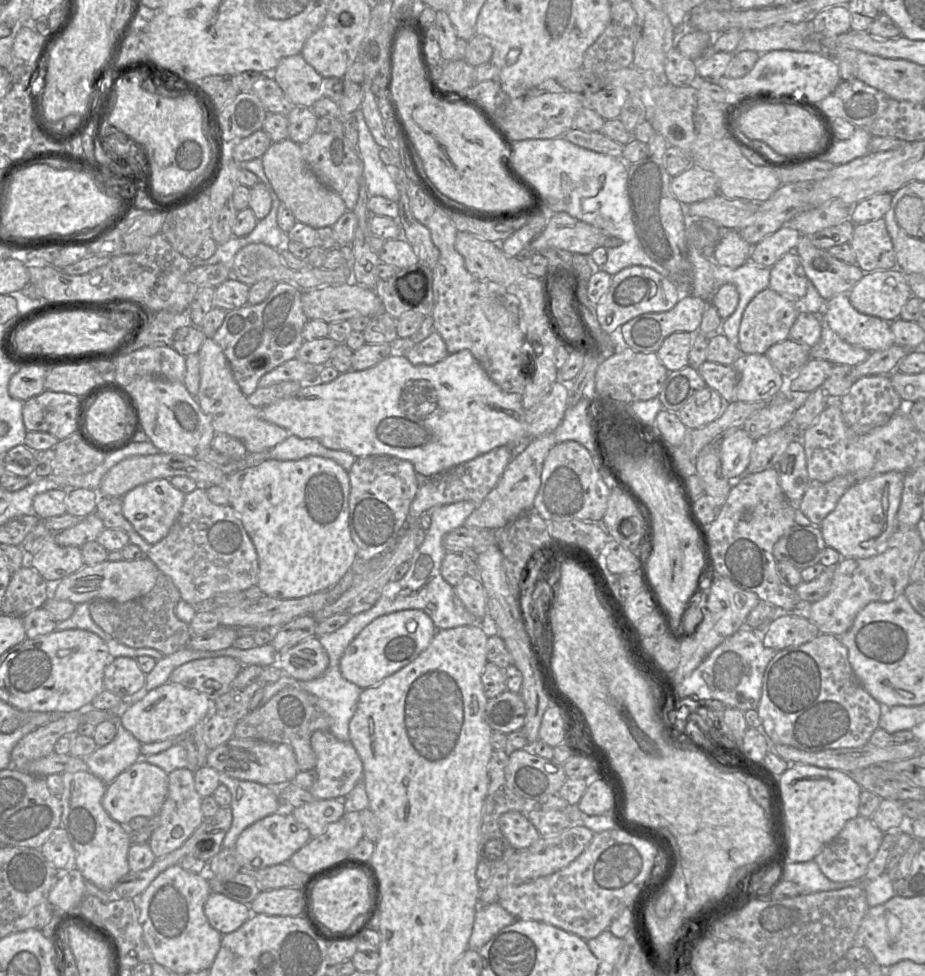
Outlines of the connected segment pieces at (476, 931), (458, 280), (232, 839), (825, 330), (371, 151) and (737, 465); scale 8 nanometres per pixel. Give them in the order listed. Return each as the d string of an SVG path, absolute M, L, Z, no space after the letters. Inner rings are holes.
M498 902L489 905L480 905L469 939L469 949L479 950L495 934L516 920L517 919Z
M409 178L407 195L414 217L430 230L432 241L440 251L439 260L432 269L434 330L445 341L449 354L469 350L502 390L522 394L531 380L528 375L532 368L517 299L505 290L495 290L467 270L463 256L455 248L458 231L449 214L435 205Z
M219 773L219 781L231 793L230 808L232 825L227 831L222 846L234 848L235 843L248 826L256 821L276 813L282 808L277 789L252 781L239 780Z
M821 320L821 336L817 344L809 349L810 359L821 359L831 364L842 364L854 367L864 362L871 352L853 346L842 340L828 325Z
M363 112L354 113L358 124L358 151L364 163L363 178L370 196L382 196L394 202L400 199L394 172L380 158L381 147L375 141Z
M743 428L731 431L719 441L722 472L727 479L736 481L746 473L754 442Z

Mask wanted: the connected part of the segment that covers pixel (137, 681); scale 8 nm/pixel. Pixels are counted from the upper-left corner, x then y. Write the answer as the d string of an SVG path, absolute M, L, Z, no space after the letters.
M117 657L108 662L104 670L104 689L122 697L138 692L145 685L146 674L135 658Z

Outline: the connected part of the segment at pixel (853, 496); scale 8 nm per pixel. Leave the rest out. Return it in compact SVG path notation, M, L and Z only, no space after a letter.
M891 471L851 486L820 525L826 547L835 549L842 558L870 558L878 555L898 529L897 512L902 498L903 480L904 473Z

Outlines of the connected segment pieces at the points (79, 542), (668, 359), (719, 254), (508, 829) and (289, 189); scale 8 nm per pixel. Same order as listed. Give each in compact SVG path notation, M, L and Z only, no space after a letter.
M92 513L82 518L75 526L54 533L54 538L60 546L82 547L88 542L97 541L105 528L101 518Z
M676 332L664 340L656 354L668 372L678 371L689 365L689 352L694 335Z
M738 229L724 230L714 246L712 259L721 266L737 268L750 260L753 245L746 242Z
M508 811L499 818L499 827L514 850L529 847L540 838L540 834L526 813Z
M289 138L272 142L261 157L264 172L280 201L292 211L298 222L313 228L332 227L348 211L347 207L342 197L322 184L312 172L300 145Z

